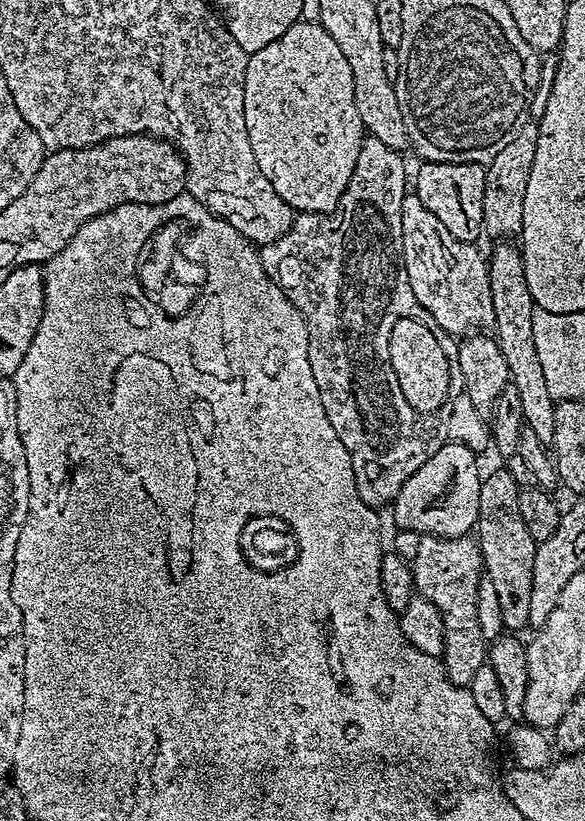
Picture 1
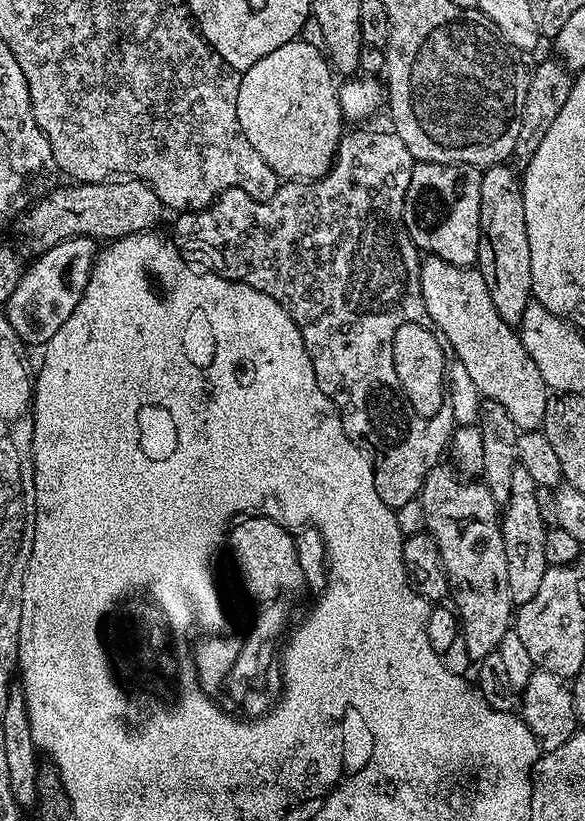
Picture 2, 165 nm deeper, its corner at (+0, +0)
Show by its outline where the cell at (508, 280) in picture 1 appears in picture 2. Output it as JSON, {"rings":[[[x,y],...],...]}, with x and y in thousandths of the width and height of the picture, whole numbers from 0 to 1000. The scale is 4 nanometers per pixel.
{"rings":[[[867,199],[844,200],[821,212],[821,303],[814,311],[817,330],[838,353],[851,387],[887,396],[909,359],[906,334],[906,290],[899,285],[899,251],[891,216]]]}

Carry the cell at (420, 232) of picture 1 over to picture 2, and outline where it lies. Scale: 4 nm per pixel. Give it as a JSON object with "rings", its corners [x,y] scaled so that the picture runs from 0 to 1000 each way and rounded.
{"rings":[[[726,311],[718,318],[718,357],[735,387],[749,397],[757,418],[769,425],[778,438],[797,446],[797,452],[803,454],[810,470],[817,470],[822,484],[858,495],[885,523],[921,523],[930,515],[933,495],[940,486],[937,467],[930,464],[926,456],[920,456],[913,436],[899,431],[899,421],[892,421],[887,403],[851,387],[851,378],[844,378],[838,353],[831,353],[831,343],[821,330],[807,324],[785,326],[747,312]]]}

